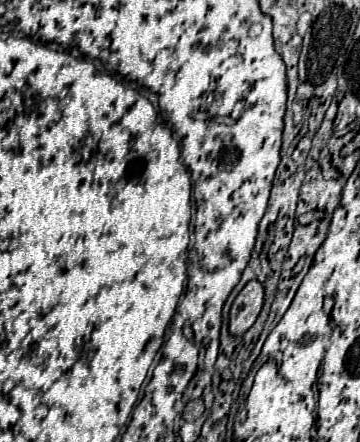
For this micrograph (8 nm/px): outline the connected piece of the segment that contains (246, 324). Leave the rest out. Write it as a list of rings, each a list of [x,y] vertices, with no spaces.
[[[251,280],[237,294],[237,298],[231,306],[229,332],[233,336],[243,336],[257,320],[261,308],[263,308],[263,286],[257,280]]]

